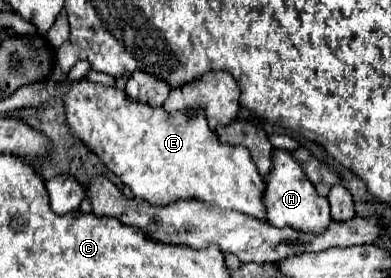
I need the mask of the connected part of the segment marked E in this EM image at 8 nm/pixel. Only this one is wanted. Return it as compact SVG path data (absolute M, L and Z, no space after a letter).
M80 78L78 82L72 82L64 94L64 112L70 132L80 138L84 146L88 146L104 162L104 166L132 190L136 198L144 198L152 204L170 204L178 198L198 198L226 210L238 210L266 220L266 208L260 200L264 192L264 180L258 174L248 150L244 146L222 144L218 134L210 130L202 110L166 114L162 106L150 106L142 100L132 100L116 86L102 86Z

